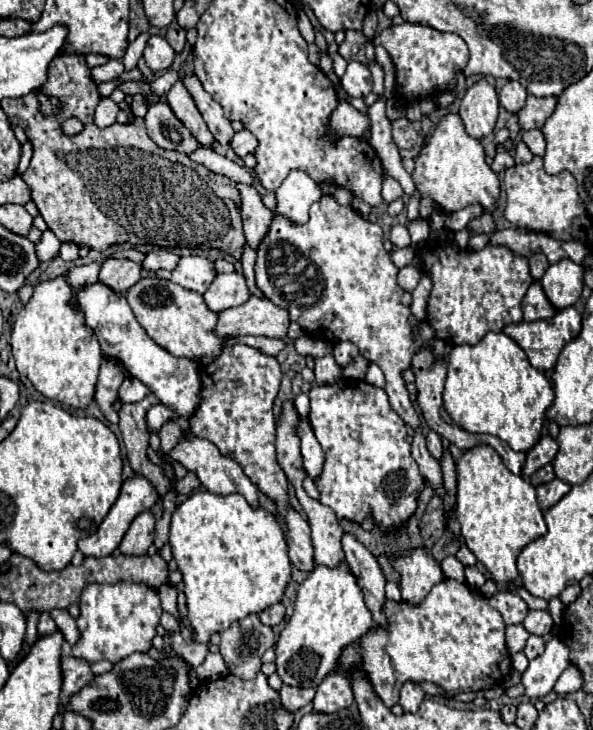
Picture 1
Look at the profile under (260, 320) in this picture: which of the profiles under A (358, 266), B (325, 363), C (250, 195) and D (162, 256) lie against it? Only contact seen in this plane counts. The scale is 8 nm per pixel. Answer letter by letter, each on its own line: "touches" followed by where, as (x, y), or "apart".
A: touches (278, 306)
B: apart
C: apart
D: apart

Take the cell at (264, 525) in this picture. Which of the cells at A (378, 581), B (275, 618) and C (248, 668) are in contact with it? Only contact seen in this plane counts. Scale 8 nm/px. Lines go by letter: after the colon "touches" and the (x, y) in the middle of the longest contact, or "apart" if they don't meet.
A: apart
B: touches (269, 606)
C: touches (241, 618)

